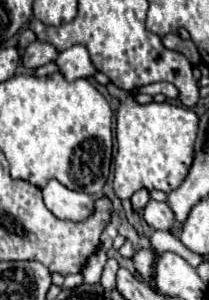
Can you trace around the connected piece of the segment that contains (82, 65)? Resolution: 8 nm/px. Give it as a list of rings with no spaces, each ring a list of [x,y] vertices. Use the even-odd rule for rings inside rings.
[[[82,45],[62,51],[56,59],[56,65],[58,65],[58,73],[62,73],[64,79],[68,81],[76,81],[80,77],[90,79],[96,73],[96,69],[92,67],[90,55]]]

